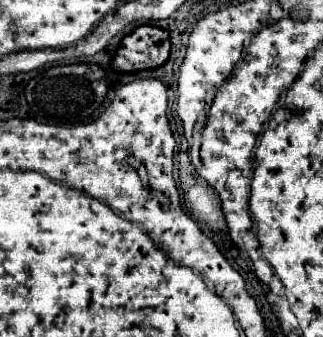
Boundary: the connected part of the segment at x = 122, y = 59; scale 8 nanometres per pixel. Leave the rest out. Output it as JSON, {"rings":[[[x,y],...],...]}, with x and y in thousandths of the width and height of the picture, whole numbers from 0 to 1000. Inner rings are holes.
{"rings":[[[430,77],[393,101],[362,142],[344,202],[362,214],[430,214],[492,202],[529,148],[523,95],[492,77]]]}

